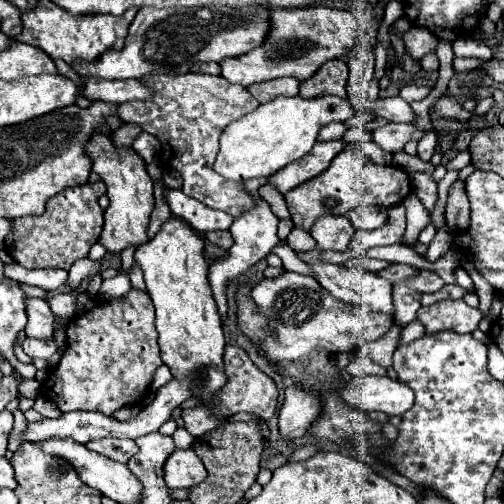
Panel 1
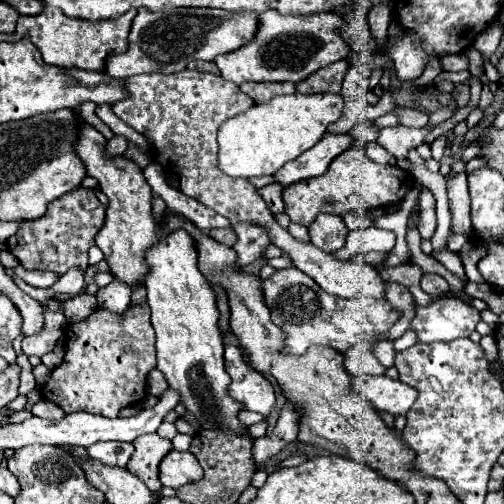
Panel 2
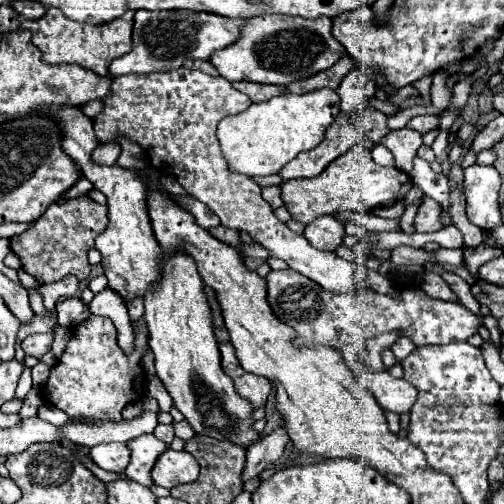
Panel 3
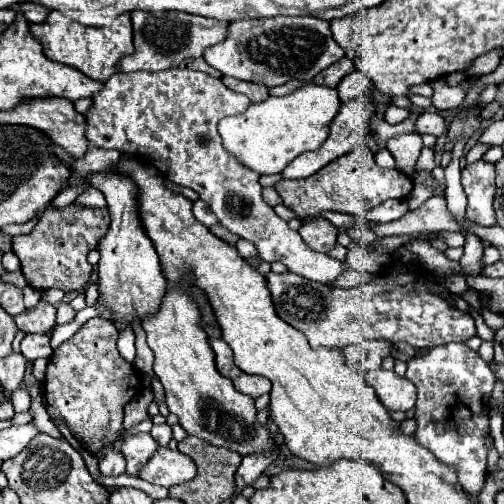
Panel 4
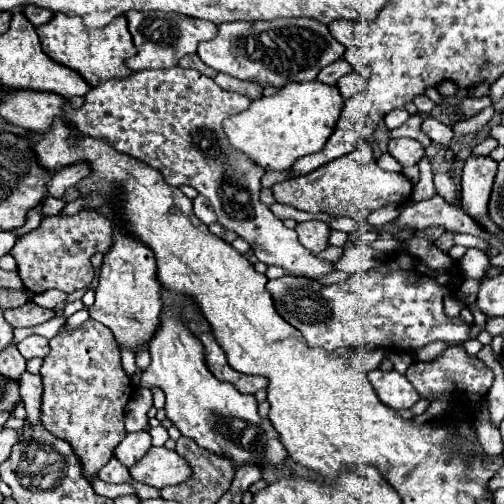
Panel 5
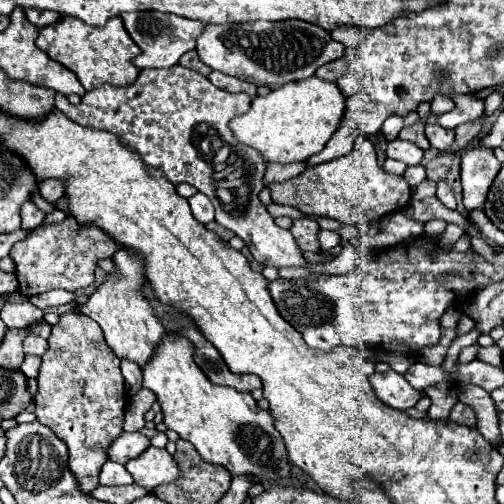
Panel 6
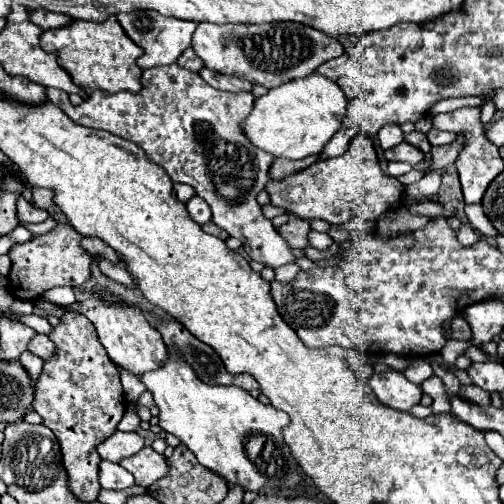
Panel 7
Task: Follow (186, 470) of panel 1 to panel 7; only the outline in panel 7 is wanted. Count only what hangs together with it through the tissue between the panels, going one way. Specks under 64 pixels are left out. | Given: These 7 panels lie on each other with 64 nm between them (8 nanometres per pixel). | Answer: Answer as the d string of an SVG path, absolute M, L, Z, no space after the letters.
M142 448L136 456L122 458L120 466L126 468L136 478L136 484L142 488L152 486L156 480L160 480L160 476L164 476L164 472L168 472L166 458L152 448Z

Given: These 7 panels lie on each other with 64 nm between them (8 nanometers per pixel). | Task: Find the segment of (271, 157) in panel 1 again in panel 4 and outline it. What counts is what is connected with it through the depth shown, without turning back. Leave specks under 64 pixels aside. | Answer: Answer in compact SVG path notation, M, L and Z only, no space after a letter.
M304 84L294 92L264 102L250 104L246 112L220 120L218 130L224 148L238 156L244 166L258 174L278 174L302 152L318 150L330 134L330 124L340 110L336 88L320 84Z

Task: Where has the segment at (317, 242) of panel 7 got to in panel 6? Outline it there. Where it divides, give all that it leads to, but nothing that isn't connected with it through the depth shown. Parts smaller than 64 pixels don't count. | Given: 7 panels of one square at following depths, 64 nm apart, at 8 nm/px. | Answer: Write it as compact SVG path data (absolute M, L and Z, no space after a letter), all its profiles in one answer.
M322 230L318 234L318 240L322 250L330 250L339 245L341 238L336 231Z

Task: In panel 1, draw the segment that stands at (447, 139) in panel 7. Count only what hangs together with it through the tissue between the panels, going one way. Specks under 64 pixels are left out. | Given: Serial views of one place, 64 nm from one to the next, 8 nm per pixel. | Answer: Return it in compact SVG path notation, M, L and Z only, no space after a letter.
M392 96L392 98L378 98L378 100L370 100L370 108L378 112L378 116L388 118L390 122L404 122L404 124L412 124L418 116L416 112L410 108L410 104L406 104L400 96Z

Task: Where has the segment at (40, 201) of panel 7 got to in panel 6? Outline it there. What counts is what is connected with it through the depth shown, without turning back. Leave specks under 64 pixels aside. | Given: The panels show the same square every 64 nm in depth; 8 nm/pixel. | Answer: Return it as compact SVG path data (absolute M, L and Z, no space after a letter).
M52 180L40 182L38 184L38 194L44 200L48 200L50 204L54 204L58 198L62 198L62 182L52 182Z

